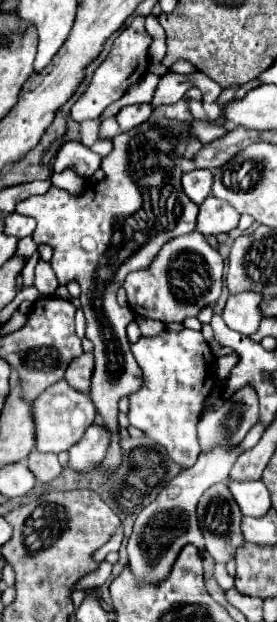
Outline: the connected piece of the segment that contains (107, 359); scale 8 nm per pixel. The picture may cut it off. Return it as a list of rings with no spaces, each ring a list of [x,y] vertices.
[[[154,111],[148,121],[144,121],[142,125],[138,125],[126,133],[120,133],[118,137],[112,139],[114,149],[102,159],[104,179],[94,183],[92,189],[86,187],[84,193],[72,195],[72,193],[52,185],[48,189],[48,193],[28,197],[28,199],[20,201],[20,205],[16,205],[18,213],[34,217],[38,223],[34,233],[32,233],[34,243],[46,243],[54,249],[50,265],[52,265],[60,285],[66,285],[70,279],[76,279],[82,287],[80,303],[82,303],[82,309],[86,313],[86,323],[88,323],[86,337],[94,343],[94,359],[96,359],[94,373],[92,373],[90,397],[92,397],[96,409],[102,413],[104,425],[112,431],[112,443],[108,447],[106,459],[102,461],[108,471],[112,471],[116,465],[120,465],[120,445],[118,445],[118,433],[116,433],[118,431],[118,399],[122,395],[134,393],[142,385],[142,371],[130,353],[130,343],[126,337],[126,325],[134,319],[134,315],[122,313],[122,309],[116,301],[116,291],[124,283],[126,275],[130,271],[144,269],[144,265],[148,265],[148,261],[152,261],[152,257],[156,257],[156,253],[160,251],[160,247],[166,241],[194,231],[198,205],[192,203],[186,197],[186,193],[182,191],[180,157],[184,155],[184,149],[186,149],[192,135],[196,135],[202,145],[208,145],[208,143],[224,137],[226,133],[228,133],[228,127],[218,123],[218,121],[194,119],[188,127],[188,125],[182,125],[178,121],[168,119],[160,111]]]

